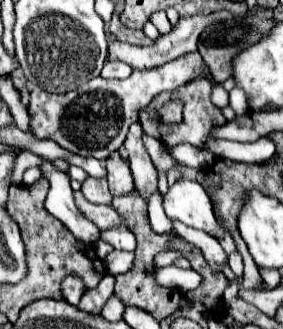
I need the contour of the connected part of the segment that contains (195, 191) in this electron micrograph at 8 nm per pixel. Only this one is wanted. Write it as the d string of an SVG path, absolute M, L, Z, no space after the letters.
M188 179L176 181L162 197L162 205L170 219L214 235L224 245L226 253L236 251L232 237L218 225L212 211L212 203L200 183Z

